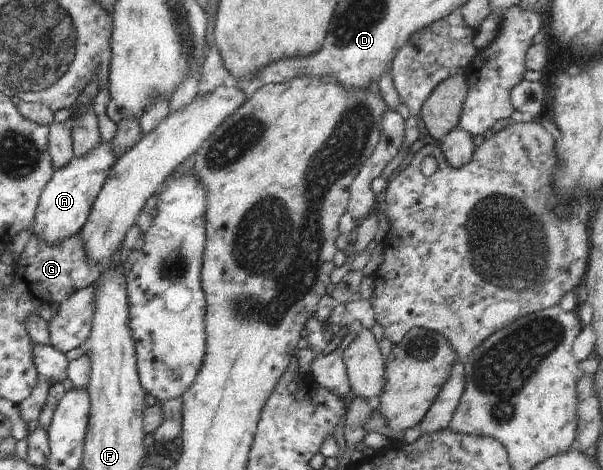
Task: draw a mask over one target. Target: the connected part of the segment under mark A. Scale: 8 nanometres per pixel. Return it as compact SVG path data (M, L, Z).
M110 142L98 144L84 157L73 157L64 167L55 169L52 179L45 185L34 216L33 235L48 245L56 245L75 236L88 219L93 201L105 182L109 169L117 160Z

